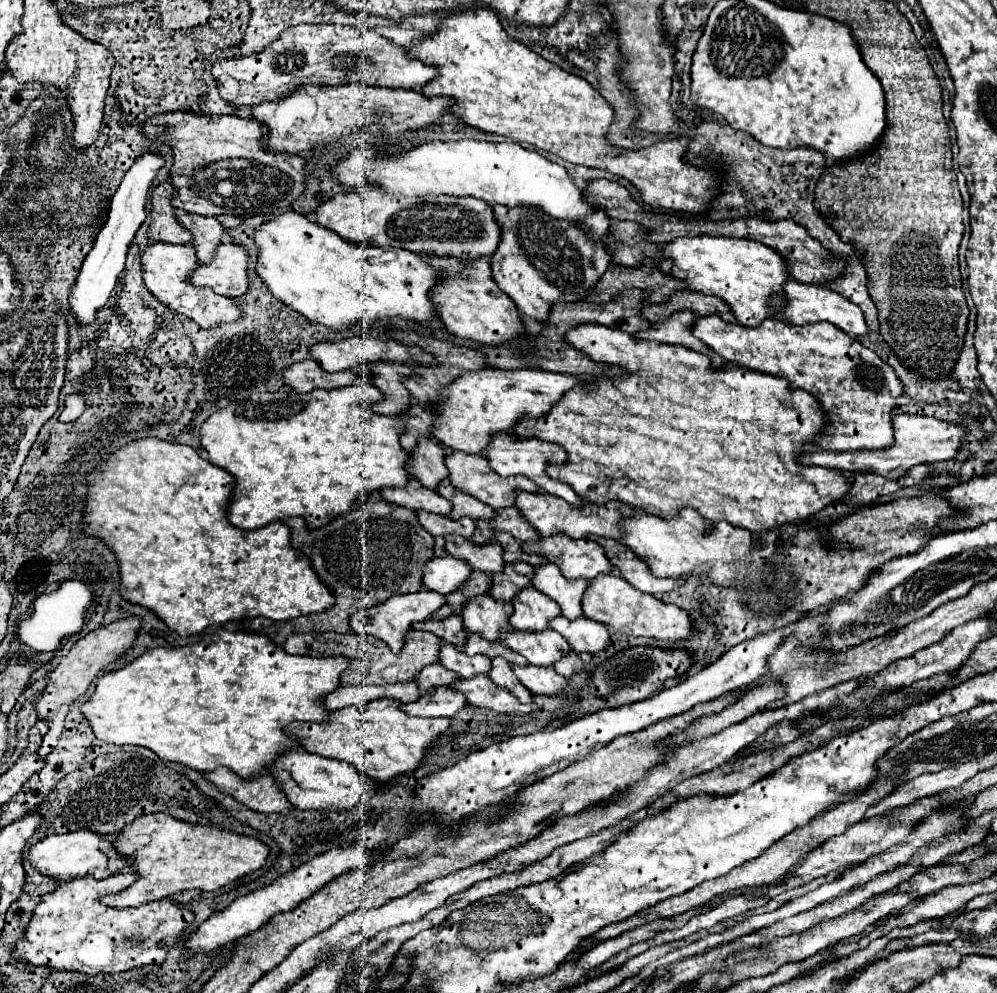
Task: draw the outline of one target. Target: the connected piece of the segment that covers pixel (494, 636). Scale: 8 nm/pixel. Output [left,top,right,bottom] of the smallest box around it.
[460,596,512,642]

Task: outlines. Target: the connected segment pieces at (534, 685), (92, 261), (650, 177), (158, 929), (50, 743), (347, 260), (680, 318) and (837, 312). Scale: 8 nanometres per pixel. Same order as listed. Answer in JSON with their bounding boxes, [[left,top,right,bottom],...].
[[512,666,568,696],[70,150,164,328],[408,8,726,214],[14,870,194,976],[36,618,140,758],[256,212,440,332],[634,310,726,370],[782,280,868,338]]

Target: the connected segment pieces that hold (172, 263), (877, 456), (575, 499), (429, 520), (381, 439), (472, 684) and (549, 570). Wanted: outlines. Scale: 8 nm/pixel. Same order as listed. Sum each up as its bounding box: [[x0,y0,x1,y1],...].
[[142,242,244,330],[800,414,966,480],[486,432,584,506],[418,510,472,538],[200,382,410,530],[454,674,536,714],[532,562,588,620]]

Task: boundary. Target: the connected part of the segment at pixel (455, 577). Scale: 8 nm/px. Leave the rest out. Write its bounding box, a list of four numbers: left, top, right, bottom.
[424,558,470,594]

